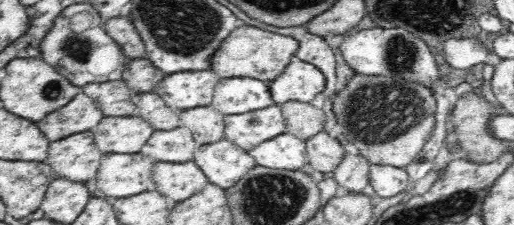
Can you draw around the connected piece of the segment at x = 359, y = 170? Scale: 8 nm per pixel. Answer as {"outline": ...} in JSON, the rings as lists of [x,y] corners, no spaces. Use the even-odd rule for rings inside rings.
{"outline":[[[345,153],[341,163],[330,174],[341,191],[359,193],[370,189],[370,161],[361,154]]]}

